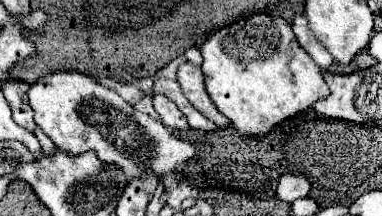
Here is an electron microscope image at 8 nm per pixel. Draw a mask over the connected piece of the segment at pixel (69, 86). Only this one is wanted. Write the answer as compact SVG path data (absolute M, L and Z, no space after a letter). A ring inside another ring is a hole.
M55 72L37 80L27 94L37 126L61 152L79 156L91 150L101 162L117 164L125 172L127 184L133 178L145 178L153 172L163 180L173 168L177 168L177 164L195 156L195 148L187 140L173 136L173 132L159 120L135 110L117 92L101 86L91 76L79 72Z

